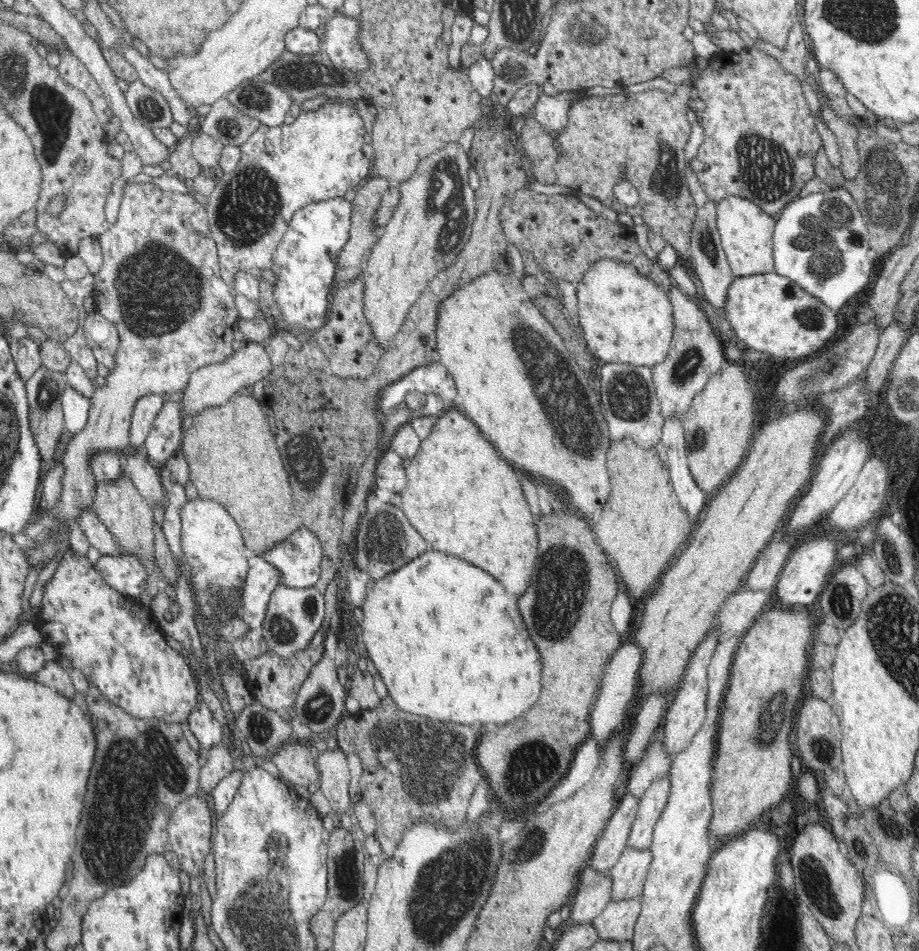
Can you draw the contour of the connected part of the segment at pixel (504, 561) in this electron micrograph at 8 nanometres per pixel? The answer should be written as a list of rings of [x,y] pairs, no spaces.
[[[452,405],[448,406],[447,410],[445,410],[440,417],[437,417],[432,432],[427,439],[420,442],[420,448],[418,448],[416,456],[412,456],[410,465],[405,468],[405,474],[408,486],[405,486],[401,492],[401,509],[404,511],[406,518],[412,522],[411,525],[422,534],[422,538],[424,538],[432,548],[442,550],[442,552],[448,552],[448,554],[454,554],[454,556],[458,556],[458,558],[464,558],[466,562],[470,562],[470,564],[481,568],[481,570],[487,572],[502,584],[502,586],[506,588],[506,592],[512,594],[512,596],[522,596],[522,594],[528,590],[532,579],[532,572],[534,572],[534,566],[536,566],[539,548],[539,536],[535,517],[532,518],[532,511],[528,508],[528,504],[524,502],[524,492],[522,492],[522,488],[520,488],[520,482],[518,482],[516,472],[506,464],[506,460],[504,460],[491,443],[481,435],[478,427],[464,412],[455,405]]]

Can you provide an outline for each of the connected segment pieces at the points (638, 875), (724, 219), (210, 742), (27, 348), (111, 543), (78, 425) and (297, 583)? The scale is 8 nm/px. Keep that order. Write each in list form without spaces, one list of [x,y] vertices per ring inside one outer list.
[[[626,848],[620,860],[608,870],[612,893],[610,900],[639,897],[647,880],[648,866],[652,862],[651,850]]]
[[[728,196],[722,198],[722,202],[718,202],[716,218],[721,245],[735,276],[774,272],[772,236],[776,217],[766,214],[755,202],[741,196]]]
[[[200,693],[196,696],[196,699],[198,699],[198,702],[192,708],[187,720],[190,732],[194,734],[196,740],[204,748],[218,746],[223,739],[226,739],[222,725],[208,709]]]
[[[28,336],[22,340],[14,340],[13,337],[9,337],[9,344],[18,375],[26,384],[41,366],[41,351],[34,342],[34,338]]]
[[[92,509],[80,510],[78,515],[78,524],[90,545],[97,548],[101,554],[122,554],[112,533]]]
[[[66,385],[61,394],[63,418],[68,432],[80,432],[88,422],[91,399],[76,392],[70,385]]]
[[[300,524],[288,538],[275,544],[262,555],[270,564],[279,570],[279,584],[292,588],[314,587],[320,576],[320,562],[322,562],[323,550],[321,542],[309,529],[309,526]]]

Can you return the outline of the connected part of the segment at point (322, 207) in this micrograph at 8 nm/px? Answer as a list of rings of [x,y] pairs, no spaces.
[[[343,198],[306,204],[292,216],[270,266],[278,278],[274,297],[283,316],[278,329],[302,339],[314,336],[326,324],[337,254],[348,242],[351,218],[352,201]]]

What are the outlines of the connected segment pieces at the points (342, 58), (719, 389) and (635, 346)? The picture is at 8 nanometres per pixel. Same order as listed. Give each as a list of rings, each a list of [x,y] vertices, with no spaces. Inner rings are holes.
[[[331,11],[325,24],[322,50],[338,68],[349,68],[353,73],[368,68],[368,55],[360,49],[362,27],[358,17],[346,17]]]
[[[726,360],[721,370],[694,396],[691,408],[682,420],[689,473],[698,489],[710,496],[732,479],[748,453],[756,430],[754,394],[748,390],[749,371],[745,362],[738,365]]]
[[[619,259],[596,261],[582,280],[575,284],[579,323],[585,338],[584,351],[606,363],[627,363],[652,369],[667,360],[675,336],[674,307],[670,297],[654,281],[640,273],[635,265]]]

